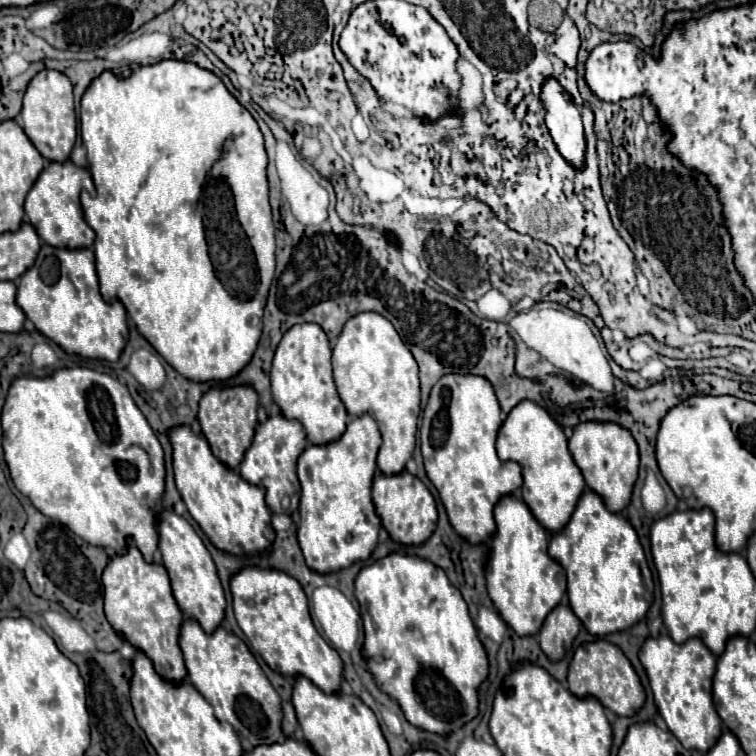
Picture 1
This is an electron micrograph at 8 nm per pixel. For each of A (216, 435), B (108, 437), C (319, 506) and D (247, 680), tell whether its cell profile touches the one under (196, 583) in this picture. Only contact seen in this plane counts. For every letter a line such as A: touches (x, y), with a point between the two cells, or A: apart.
A: apart
B: touches (157, 532)
C: apart
D: touches (200, 625)

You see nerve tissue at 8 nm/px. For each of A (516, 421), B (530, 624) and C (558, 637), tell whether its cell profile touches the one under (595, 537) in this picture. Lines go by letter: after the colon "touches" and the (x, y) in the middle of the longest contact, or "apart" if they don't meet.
A: touches (571, 514)
B: touches (558, 564)
C: touches (574, 613)

